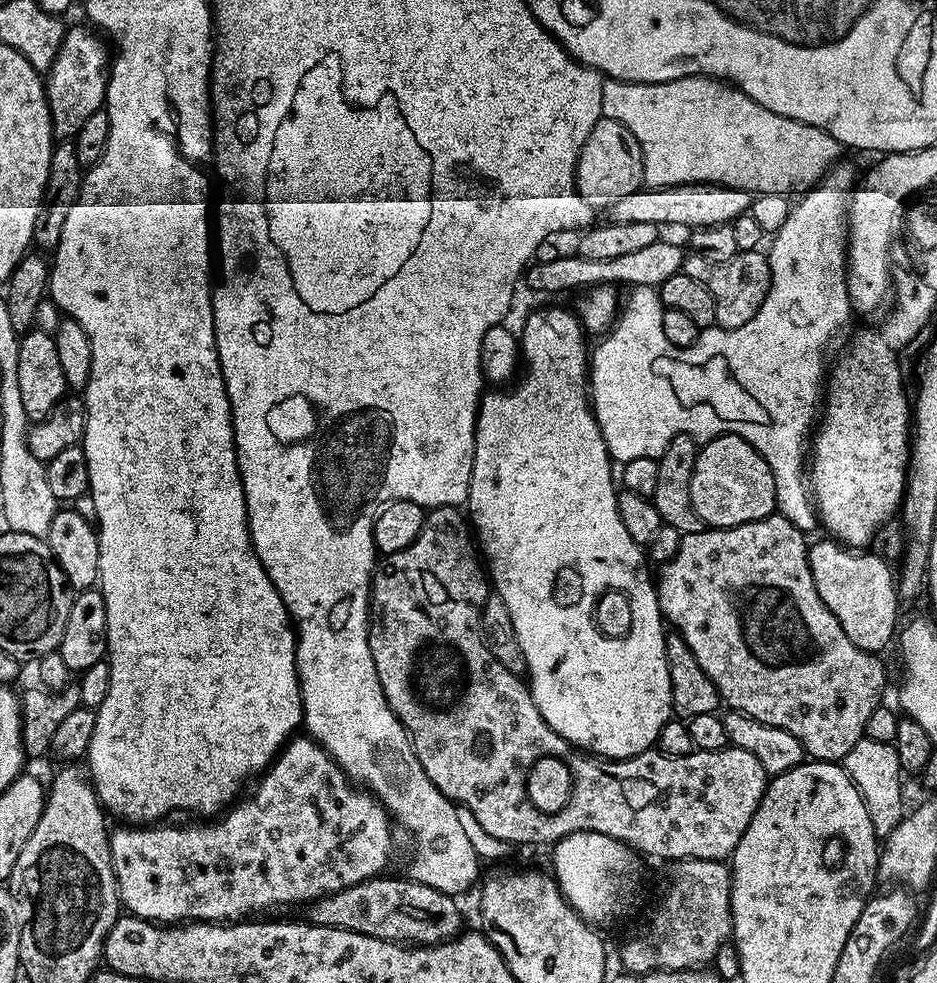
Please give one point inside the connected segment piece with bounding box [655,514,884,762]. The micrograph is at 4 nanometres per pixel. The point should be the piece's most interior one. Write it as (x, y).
(743, 598)

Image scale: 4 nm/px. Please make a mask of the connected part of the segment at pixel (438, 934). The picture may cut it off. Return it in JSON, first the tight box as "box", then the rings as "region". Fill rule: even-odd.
{"box":[310,874,461,946],"region":[[[381,874],[373,880],[363,880],[354,886],[346,886],[346,890],[313,900],[310,905],[311,923],[345,928],[370,938],[412,946],[442,944],[461,931],[460,908],[453,897],[442,894],[442,890],[434,890],[434,886],[422,886],[422,882],[403,875],[388,875]]]}

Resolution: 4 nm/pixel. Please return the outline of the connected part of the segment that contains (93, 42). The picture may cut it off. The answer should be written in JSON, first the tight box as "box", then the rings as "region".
{"box":[46,27,110,138],"region":[[[69,27],[65,31],[62,46],[46,73],[46,91],[52,115],[52,135],[56,138],[76,137],[78,130],[82,130],[82,126],[86,123],[86,118],[90,118],[90,114],[101,111],[106,104],[110,48],[91,27],[83,27]]]}

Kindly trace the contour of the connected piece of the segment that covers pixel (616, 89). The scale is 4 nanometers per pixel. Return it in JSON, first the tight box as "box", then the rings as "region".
{"box":[602,76,842,196],"region":[[[688,76],[686,79],[671,80],[668,83],[631,83],[629,80],[605,79],[602,86],[602,117],[626,126],[626,130],[630,130],[630,134],[634,134],[634,138],[638,138],[644,155],[643,185],[647,188],[669,188],[676,187],[679,184],[712,183],[726,185],[728,188],[745,189],[757,195],[782,193],[788,196],[793,194],[792,192],[800,192],[812,187],[829,170],[842,152],[842,146],[838,141],[822,129],[812,127],[809,124],[802,124],[797,120],[786,118],[784,115],[774,114],[773,111],[768,110],[760,103],[754,102],[739,87],[713,77]]]}

